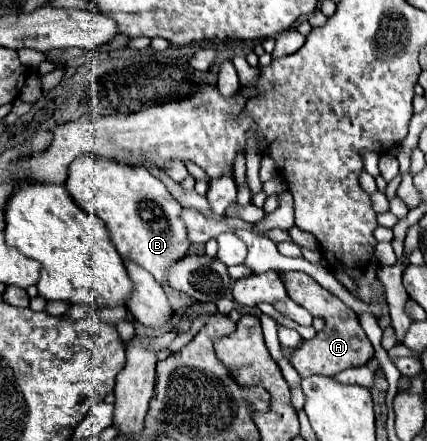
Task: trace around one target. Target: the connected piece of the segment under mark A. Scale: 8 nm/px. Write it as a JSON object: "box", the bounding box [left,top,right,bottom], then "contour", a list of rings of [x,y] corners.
{"box":[283,272,373,378],"contour":[[[285,272],[283,284],[293,302],[307,308],[313,316],[325,318],[325,328],[313,340],[301,342],[291,354],[291,364],[303,378],[313,376],[313,374],[335,376],[341,370],[363,366],[373,358],[373,346],[371,346],[369,338],[365,336],[357,314],[351,308],[347,308],[337,296],[333,296],[329,290],[319,286],[305,272]]]}

